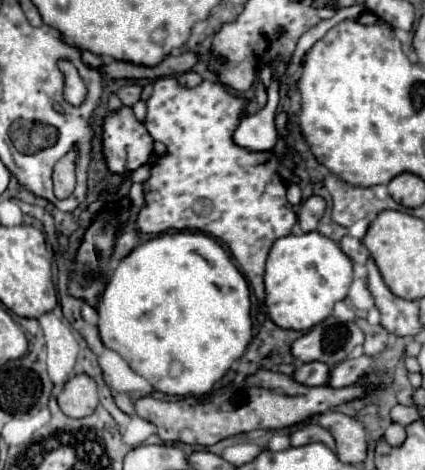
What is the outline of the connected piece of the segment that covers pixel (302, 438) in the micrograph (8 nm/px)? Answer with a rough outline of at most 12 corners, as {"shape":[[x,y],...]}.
{"shape":[[304,425],[292,445],[324,443],[334,449],[334,437],[320,425]]}

